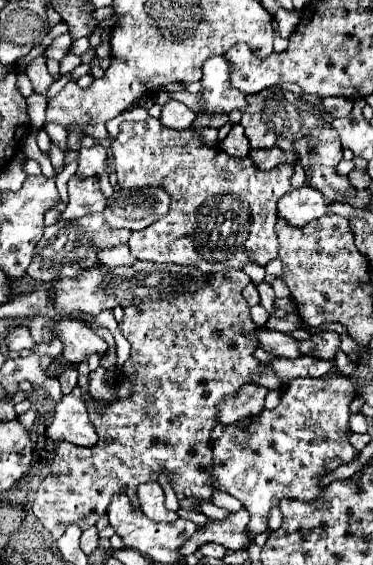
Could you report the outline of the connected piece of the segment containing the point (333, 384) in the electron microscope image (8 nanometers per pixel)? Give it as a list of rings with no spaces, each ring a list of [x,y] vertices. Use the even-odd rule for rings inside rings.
[[[338,367],[320,379],[292,379],[282,389],[276,409],[262,409],[254,417],[240,419],[212,443],[212,487],[242,501],[250,513],[246,533],[252,539],[268,529],[268,511],[282,499],[314,501],[320,495],[318,483],[328,459],[338,457],[348,463],[356,457],[348,443],[348,417],[354,399],[354,381]]]

